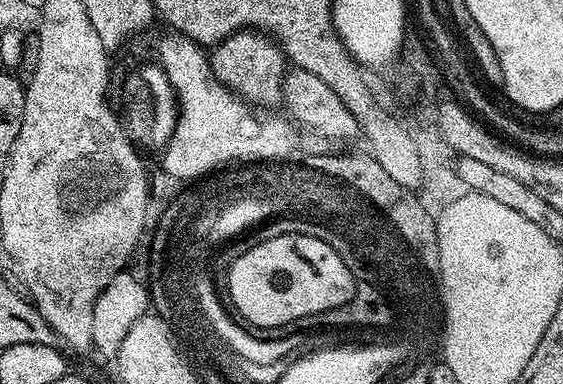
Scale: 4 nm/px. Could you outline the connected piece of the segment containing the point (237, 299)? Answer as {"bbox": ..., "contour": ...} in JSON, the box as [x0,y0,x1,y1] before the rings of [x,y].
{"bbox":[228,233,356,327],"contour":[[[297,233],[247,246],[231,264],[228,276],[235,309],[258,327],[282,326],[355,298],[356,278],[337,251],[315,237]]]}

